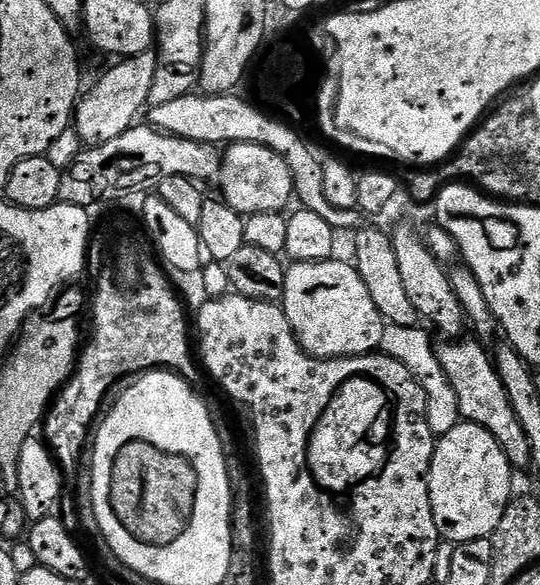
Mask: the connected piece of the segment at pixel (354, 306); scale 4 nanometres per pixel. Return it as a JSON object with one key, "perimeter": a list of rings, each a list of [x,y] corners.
{"perimeter":[[[338,260],[296,261],[286,271],[284,295],[280,304],[286,310],[295,337],[311,357],[361,357],[375,352],[387,325],[380,311],[376,311],[376,303],[372,303],[372,295],[368,295],[368,287],[364,287],[364,279],[360,279],[358,270],[349,260]]]}

